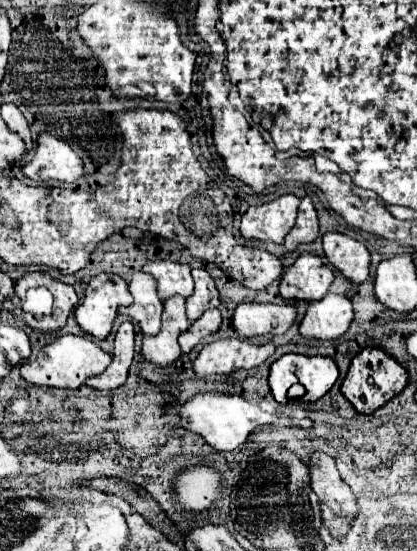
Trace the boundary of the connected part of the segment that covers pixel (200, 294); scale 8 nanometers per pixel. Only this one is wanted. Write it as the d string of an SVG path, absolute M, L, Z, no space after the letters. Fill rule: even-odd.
M201 268L193 270L193 278L195 278L195 292L193 292L191 298L187 298L187 318L189 318L189 322L195 322L197 318L201 318L201 314L205 310L219 306L219 292L215 288L213 278Z

